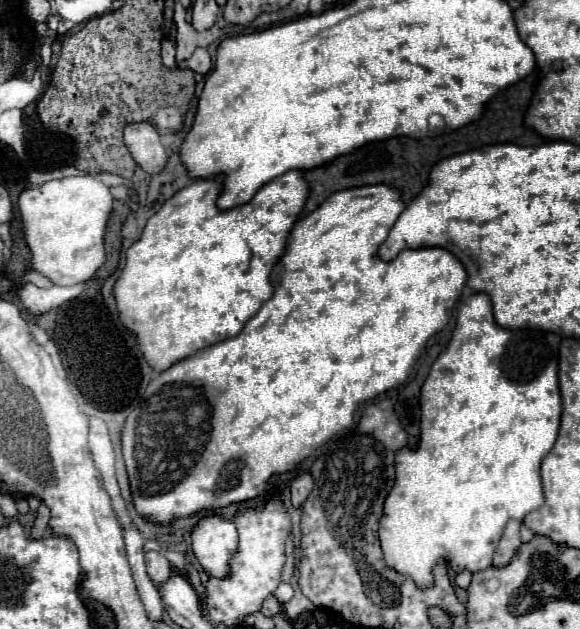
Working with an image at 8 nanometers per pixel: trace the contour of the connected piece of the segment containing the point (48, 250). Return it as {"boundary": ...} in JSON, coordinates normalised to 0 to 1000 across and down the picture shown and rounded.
{"boundary":[[[148,280],[86,286],[66,299],[38,302],[31,331],[41,378],[52,394],[52,423],[93,452],[124,455],[152,448],[179,420],[179,366],[193,337],[197,312],[172,286]]]}

